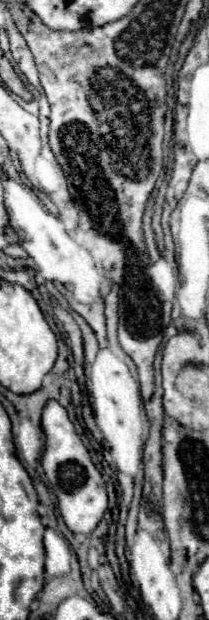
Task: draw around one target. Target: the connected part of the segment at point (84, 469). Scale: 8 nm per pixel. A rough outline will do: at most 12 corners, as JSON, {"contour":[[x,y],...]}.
{"contour":[[55,399],[41,467],[73,533],[107,511],[103,477]]}

